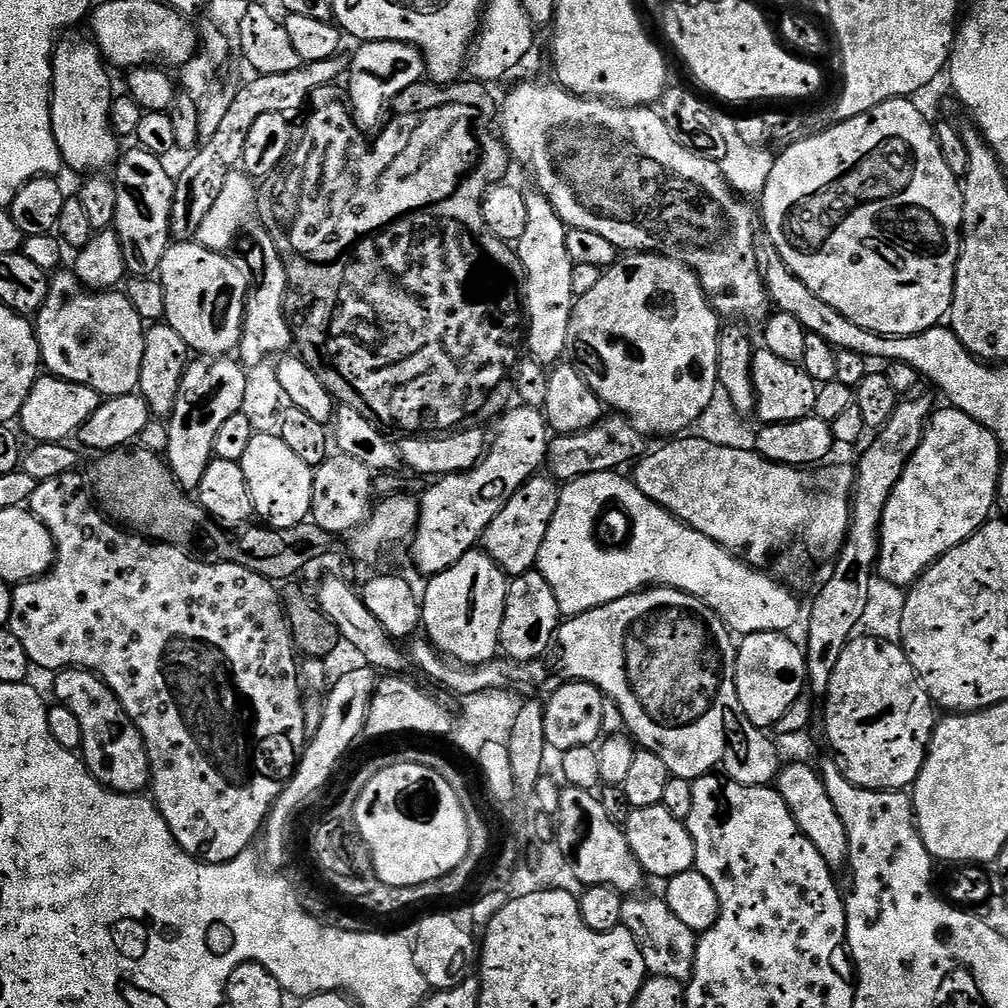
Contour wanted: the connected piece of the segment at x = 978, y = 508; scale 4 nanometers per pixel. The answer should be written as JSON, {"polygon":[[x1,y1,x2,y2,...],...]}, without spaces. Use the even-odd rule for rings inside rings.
{"polygon":[[951,406,933,411,924,425,924,437,918,450,910,458,898,486,886,502,880,523,880,559,878,576,888,584,907,589,938,558,942,558,963,540,969,540,982,525,987,524,997,507,996,491,1000,481,1002,449,998,438,986,426,974,422,970,414]]}

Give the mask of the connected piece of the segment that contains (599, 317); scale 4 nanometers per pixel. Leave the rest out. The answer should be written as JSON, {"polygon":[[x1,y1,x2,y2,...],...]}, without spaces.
{"polygon":[[634,252,621,255,612,267,603,269,595,286,575,301,569,320,570,356,579,368,582,378,586,378,590,390,594,390,596,397,613,413,631,418,645,433,653,432,656,436,664,436,660,438,676,438,687,433,697,423,714,398,714,392,718,387,718,338,721,327,721,317,712,309,712,303,704,293,700,279,685,264,671,260,668,256,661,256,658,252]]}

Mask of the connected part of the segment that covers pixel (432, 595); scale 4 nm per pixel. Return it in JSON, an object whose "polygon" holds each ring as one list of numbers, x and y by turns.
{"polygon":[[473,550,427,583,428,589,422,592,422,628,436,650,459,664,497,659,510,583,505,572,483,550]]}

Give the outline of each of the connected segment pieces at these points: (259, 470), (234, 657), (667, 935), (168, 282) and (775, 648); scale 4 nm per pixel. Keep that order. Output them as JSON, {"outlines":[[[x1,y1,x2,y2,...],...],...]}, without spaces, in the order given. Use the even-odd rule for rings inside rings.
{"outlines":[[[254,434,250,438,250,446,246,454,238,462,242,474,246,474,246,486,250,486,250,498,252,507,257,517,261,516,263,523,269,528,289,528,305,523,312,514,312,473,314,471,309,464,302,462,286,442,282,442,279,434,272,436,260,436]],[[79,471,67,472,58,478,50,478,49,480,39,481,30,501,30,511,41,520,50,530,52,541,56,544,56,561,52,563,52,569,45,572,43,576,39,576,36,580,26,580,22,584,17,584,12,588,12,609,10,610,10,618,8,619,8,631,14,634,14,638,18,638,18,642,22,642,29,661,33,665,36,664,40,668,49,668,52,674,55,674,65,668,83,668,86,672,95,672,101,680,108,684,111,690,118,698,118,702,122,706,122,710,126,710,126,714,134,722,134,726,142,734,144,745,146,746,146,754,148,755,148,771,150,773,150,796,154,801,156,808,162,814,162,818,166,822,166,826,170,826,170,834,174,834,174,838,178,842,180,849,188,856,201,860,204,864,225,864,234,858,238,858,238,854,249,851,253,847,252,844,257,843,258,837,261,835,262,829,267,821,268,813,272,811,273,804,276,803,278,797,284,792,284,785,292,779,296,773,296,768,300,764,300,756,304,753,305,747,310,739,310,724,304,721,304,696,300,693,302,689,302,668,296,659,298,653,296,645,292,643,292,631,288,625,288,618,284,615,284,606,280,599,277,585,273,581,262,578,258,574,254,574,250,570,246,570,242,566,234,566,233,564,205,564,203,560,196,559,188,553,172,547,170,544,161,544,154,540,145,540,143,536,136,535,135,532,129,532,113,521,107,519,103,511,98,510,94,503,93,497,87,491,80,489]],[[632,894,622,902,622,926,638,942,642,950,642,962,646,962,652,976,669,976,687,982,694,970,698,933,690,930,670,910,667,899,645,894]],[[176,242,160,263,158,279,166,294,164,320,178,330,188,349,204,358,227,357,240,347,248,282,241,265,228,258,195,242]],[[759,632,743,637,736,649,738,702,755,728,771,729,806,688,806,652,787,635]]]}

